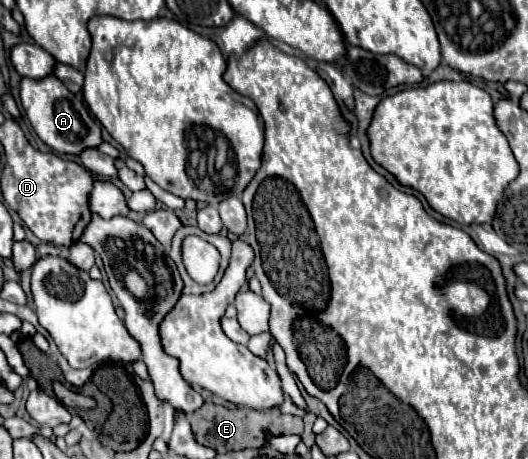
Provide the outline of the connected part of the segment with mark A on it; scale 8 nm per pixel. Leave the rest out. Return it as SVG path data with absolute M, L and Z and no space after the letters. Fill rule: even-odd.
M48 75L46 79L22 79L20 83L20 99L22 107L36 131L36 135L54 151L64 153L64 155L74 155L82 153L82 149L92 149L102 145L102 127L96 123L92 113L88 111L86 103L78 99L74 93L70 93L58 77Z

